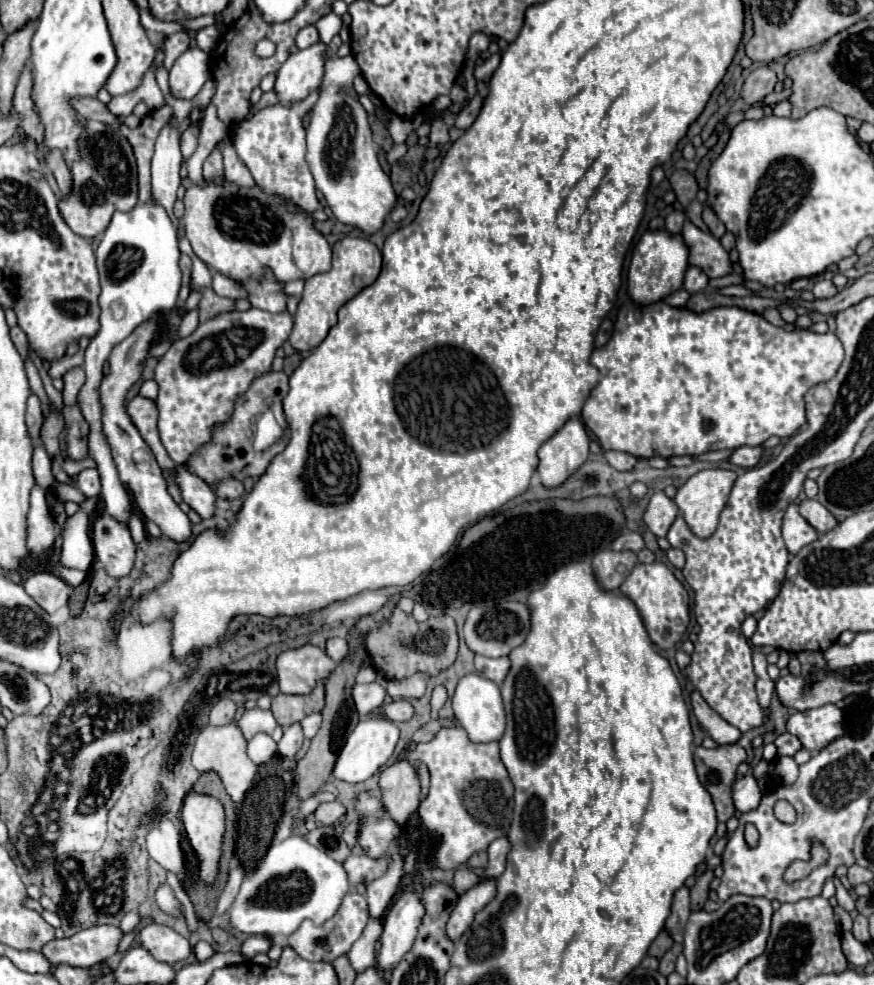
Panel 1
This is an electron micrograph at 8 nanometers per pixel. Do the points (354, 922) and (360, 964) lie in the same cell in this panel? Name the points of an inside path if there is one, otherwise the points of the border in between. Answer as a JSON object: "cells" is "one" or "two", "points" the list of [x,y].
{"cells":"two","points":[[347,955],[354,942],[362,936],[362,932],[371,917]]}

